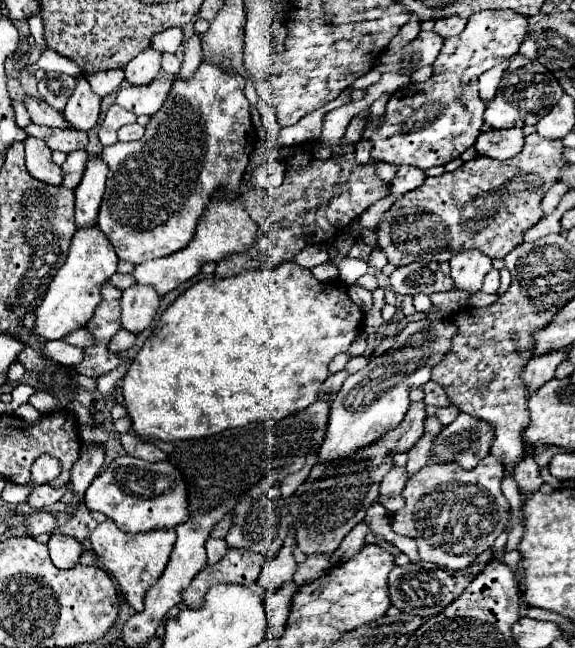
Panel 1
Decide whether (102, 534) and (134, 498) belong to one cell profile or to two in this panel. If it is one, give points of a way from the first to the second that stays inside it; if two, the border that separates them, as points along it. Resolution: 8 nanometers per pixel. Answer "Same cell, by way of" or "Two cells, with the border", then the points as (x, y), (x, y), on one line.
Two cells, with the border (108, 519), (115, 522), (120, 530), (130, 534), (139, 534), (140, 532), (150, 530), (175, 529)

